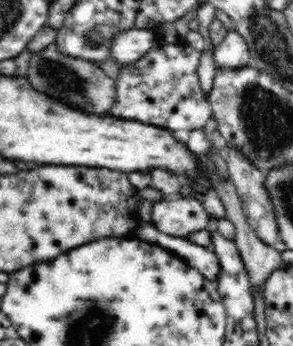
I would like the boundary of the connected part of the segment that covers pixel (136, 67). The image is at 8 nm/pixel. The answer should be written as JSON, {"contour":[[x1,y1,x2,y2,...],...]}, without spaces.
{"contour":[[164,43,150,49,138,61,123,65,115,79,116,101,107,115,166,128,180,135,203,129,206,121,213,118,213,113,196,72,200,56,201,53,187,43]]}

